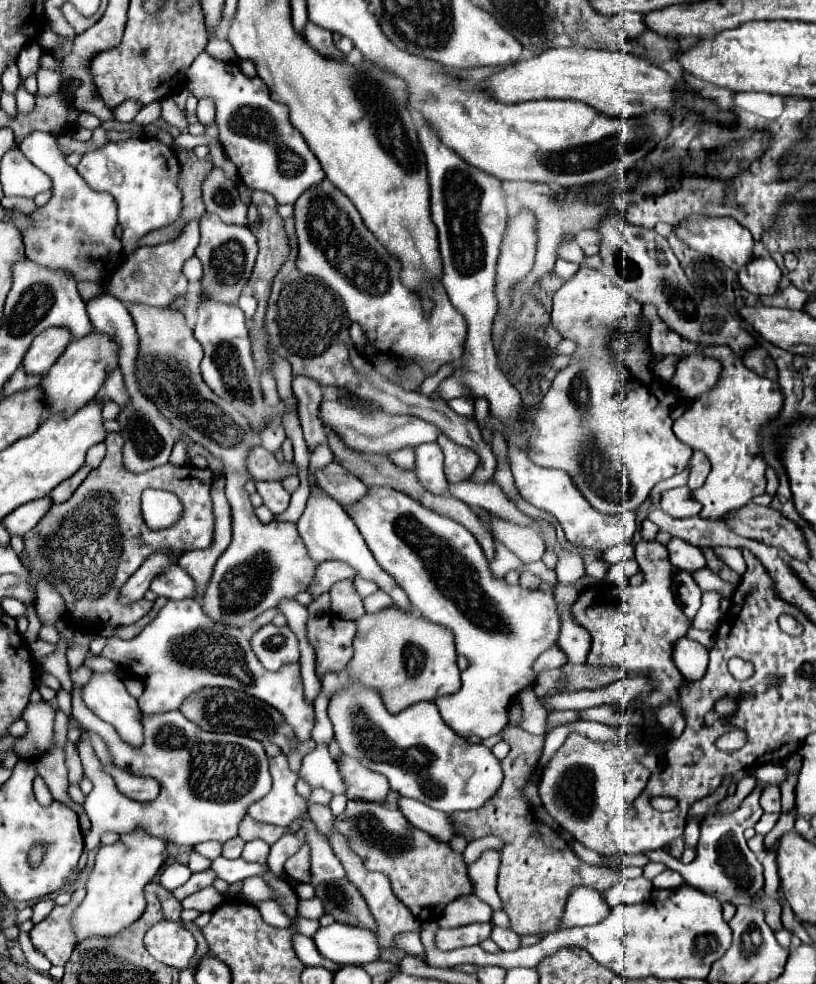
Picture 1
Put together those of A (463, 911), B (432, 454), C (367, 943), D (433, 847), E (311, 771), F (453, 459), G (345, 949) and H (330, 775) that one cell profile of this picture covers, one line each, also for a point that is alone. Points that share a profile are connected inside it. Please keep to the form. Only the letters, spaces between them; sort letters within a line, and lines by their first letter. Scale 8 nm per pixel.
A
B
C G
D
E H
F

